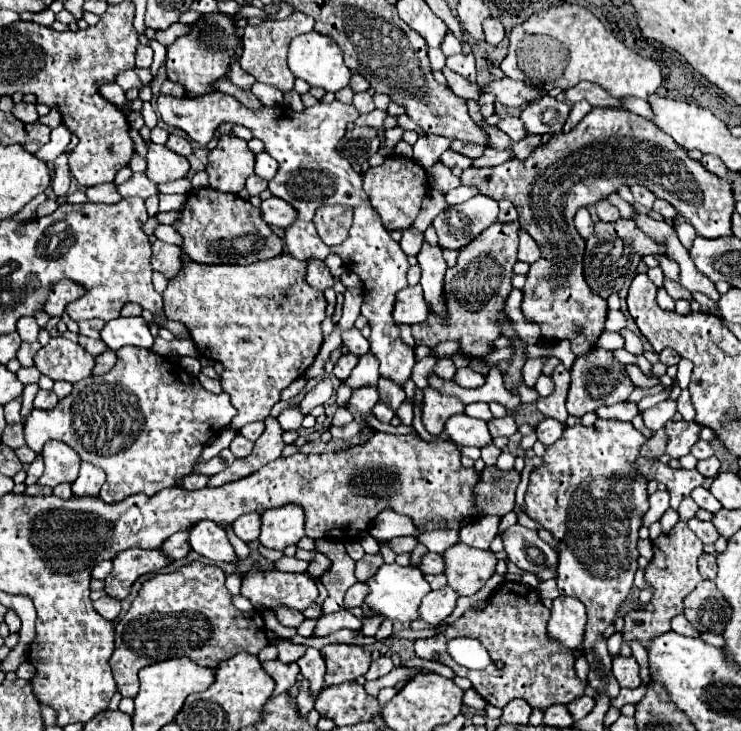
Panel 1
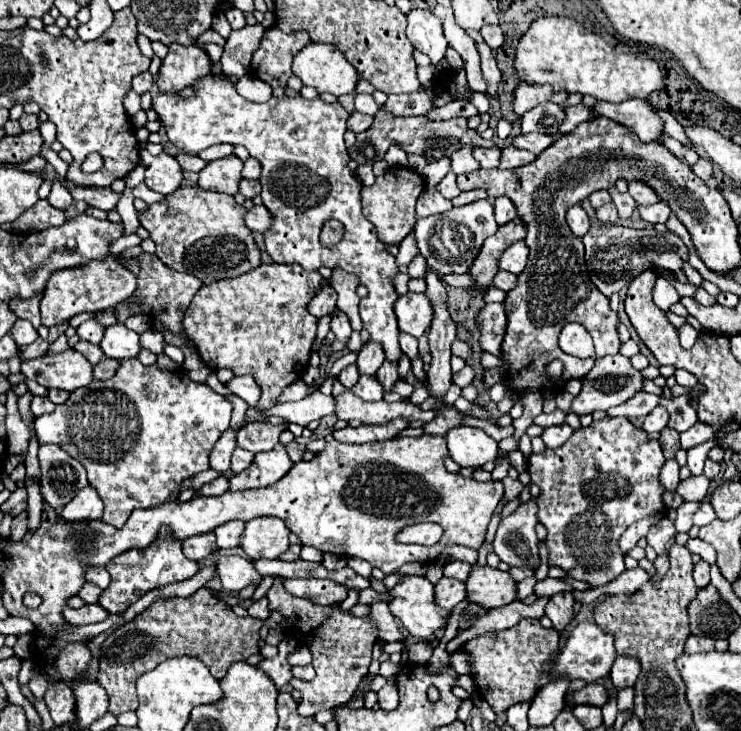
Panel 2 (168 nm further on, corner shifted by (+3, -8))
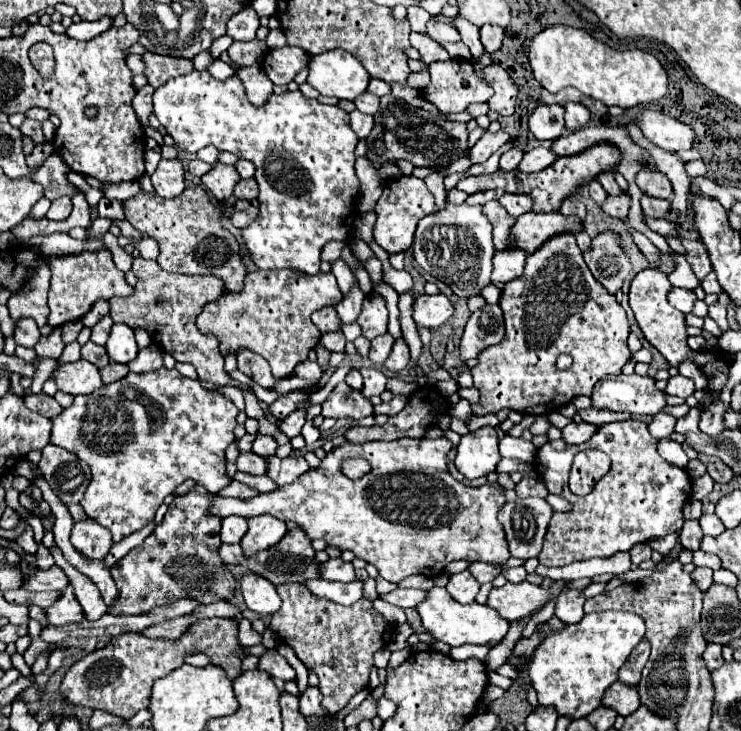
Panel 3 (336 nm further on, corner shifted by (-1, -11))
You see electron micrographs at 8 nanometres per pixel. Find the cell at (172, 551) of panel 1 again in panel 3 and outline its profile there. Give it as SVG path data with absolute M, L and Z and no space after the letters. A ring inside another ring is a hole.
M302 527L290 529L288 535L284 535L280 543L276 543L274 547L268 547L266 551L260 551L258 555L252 555L250 559L246 559L242 555L242 547L238 543L234 543L234 545L224 543L220 547L220 557L226 563L242 565L250 573L268 579L272 585L282 585L282 583L302 583L302 585L306 585L306 579L320 579L320 561L316 561L314 555L316 555L316 551L312 547L312 541L306 537Z

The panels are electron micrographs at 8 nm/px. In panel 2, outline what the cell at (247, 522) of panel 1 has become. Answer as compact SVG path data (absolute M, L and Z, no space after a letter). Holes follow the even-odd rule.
M232 520L232 522L228 522L228 524L218 526L218 528L214 530L216 540L218 540L218 548L222 548L222 550L236 548L242 532L244 532L244 522L242 522L242 520Z

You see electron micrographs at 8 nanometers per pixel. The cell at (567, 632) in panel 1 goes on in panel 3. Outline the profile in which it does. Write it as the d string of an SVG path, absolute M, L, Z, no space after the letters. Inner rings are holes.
M564 589L558 595L558 599L556 599L556 611L554 611L554 615L562 623L566 623L566 625L578 623L584 617L584 611L582 611L584 601L586 601L586 597L584 597L582 591L578 591L578 589Z

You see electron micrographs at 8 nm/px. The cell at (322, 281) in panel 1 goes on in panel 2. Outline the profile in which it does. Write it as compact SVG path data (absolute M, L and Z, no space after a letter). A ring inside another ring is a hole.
M322 284L320 292L316 292L316 296L310 300L308 304L308 310L316 316L316 318L322 318L326 314L332 314L336 308L336 292L330 284Z

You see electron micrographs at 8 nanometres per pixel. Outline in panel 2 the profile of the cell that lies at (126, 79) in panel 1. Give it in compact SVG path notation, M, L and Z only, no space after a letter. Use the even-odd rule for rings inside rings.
M132 88L124 96L124 110L128 116L134 116L140 110L140 96Z

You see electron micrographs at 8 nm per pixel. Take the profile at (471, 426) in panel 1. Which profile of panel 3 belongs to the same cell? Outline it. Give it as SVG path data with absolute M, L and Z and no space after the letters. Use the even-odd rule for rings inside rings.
M482 427L462 437L456 455L456 467L466 479L478 479L496 471L498 461L498 435L494 427Z

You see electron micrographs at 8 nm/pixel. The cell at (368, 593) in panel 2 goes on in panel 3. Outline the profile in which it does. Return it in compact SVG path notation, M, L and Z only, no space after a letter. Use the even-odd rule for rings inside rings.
M394 589L388 595L382 595L382 599L386 599L388 603L408 609L408 607L416 607L418 603L422 603L422 599L428 595L426 589Z

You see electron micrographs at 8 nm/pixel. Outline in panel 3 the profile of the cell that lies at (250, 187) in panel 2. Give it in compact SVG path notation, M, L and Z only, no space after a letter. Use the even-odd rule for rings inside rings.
M244 179L234 187L234 197L236 199L246 199L252 201L258 197L258 185L254 179Z

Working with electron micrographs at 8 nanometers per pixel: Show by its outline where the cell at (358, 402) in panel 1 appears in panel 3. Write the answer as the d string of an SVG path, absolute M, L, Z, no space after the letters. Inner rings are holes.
M362 367L360 373L362 373L362 377L364 377L364 387L362 387L362 395L364 395L364 397L380 395L380 393L384 391L386 375L382 373L380 367Z

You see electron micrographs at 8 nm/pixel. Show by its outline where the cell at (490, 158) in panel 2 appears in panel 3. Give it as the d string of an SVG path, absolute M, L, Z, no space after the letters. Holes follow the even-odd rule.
M518 147L508 149L508 151L502 153L502 157L500 157L500 169L502 169L502 171L514 171L514 169L518 167L518 163L522 161L522 155L524 155L524 151L518 149Z

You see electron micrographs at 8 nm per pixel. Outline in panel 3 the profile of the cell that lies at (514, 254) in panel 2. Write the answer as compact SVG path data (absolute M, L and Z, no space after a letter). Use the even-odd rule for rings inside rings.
M506 249L500 253L494 253L494 269L492 269L492 281L508 283L522 275L526 263L526 253L522 249Z

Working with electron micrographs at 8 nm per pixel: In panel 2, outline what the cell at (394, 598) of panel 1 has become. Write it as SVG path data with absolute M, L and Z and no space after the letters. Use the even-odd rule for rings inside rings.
M402 576L388 594L392 596L388 604L392 616L402 620L402 626L412 636L430 638L450 616L450 612L434 604L434 584L428 578Z

